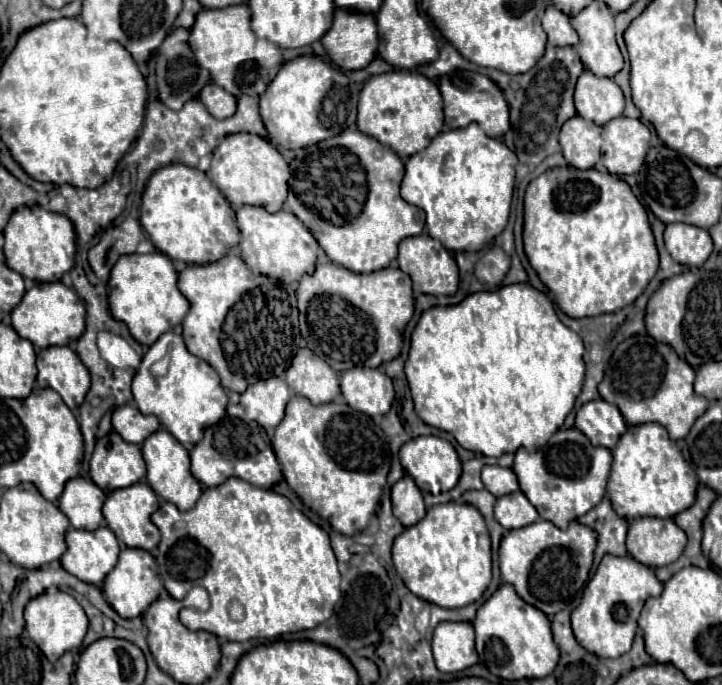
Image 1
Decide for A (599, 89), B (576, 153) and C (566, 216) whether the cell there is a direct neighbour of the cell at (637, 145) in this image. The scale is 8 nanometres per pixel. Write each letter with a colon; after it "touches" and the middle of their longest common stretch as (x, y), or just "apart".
A: touches (612, 119)
B: touches (601, 145)
C: touches (611, 173)

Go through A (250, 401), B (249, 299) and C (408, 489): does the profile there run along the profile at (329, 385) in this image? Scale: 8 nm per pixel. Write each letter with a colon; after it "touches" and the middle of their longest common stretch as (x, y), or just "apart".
A: touches (288, 385)
B: touches (291, 362)
C: apart

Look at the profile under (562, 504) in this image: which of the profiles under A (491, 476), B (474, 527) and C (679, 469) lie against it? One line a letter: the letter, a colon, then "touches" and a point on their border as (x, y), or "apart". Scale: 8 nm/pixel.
A: touches (516, 477)
B: apart
C: touches (609, 472)

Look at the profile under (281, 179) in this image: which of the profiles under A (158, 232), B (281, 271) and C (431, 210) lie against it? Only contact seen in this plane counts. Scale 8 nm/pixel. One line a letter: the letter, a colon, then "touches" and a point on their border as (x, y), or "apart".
A: touches (220, 191)
B: touches (261, 206)
C: apart

